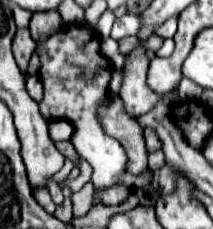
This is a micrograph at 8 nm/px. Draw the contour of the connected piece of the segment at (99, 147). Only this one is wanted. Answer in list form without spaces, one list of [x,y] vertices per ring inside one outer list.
[[[66,25],[56,37],[38,45],[40,53],[40,79],[44,83],[44,99],[40,101],[40,109],[46,119],[66,119],[74,125],[72,143],[80,157],[84,157],[94,173],[94,199],[92,207],[100,205],[100,191],[120,185],[122,175],[128,173],[128,155],[120,141],[106,135],[96,119],[96,105],[106,101],[108,97],[108,81],[112,77],[110,61],[100,53],[100,37],[96,31],[86,25]]]

